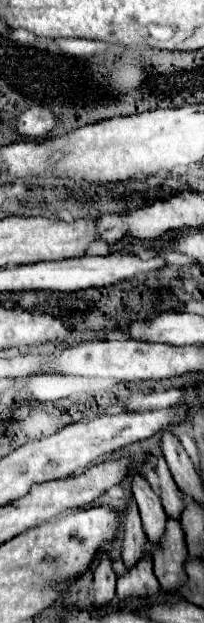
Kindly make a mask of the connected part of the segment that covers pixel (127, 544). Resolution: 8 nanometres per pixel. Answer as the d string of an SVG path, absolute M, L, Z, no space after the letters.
M132 501L128 509L124 511L124 537L122 537L122 559L126 567L132 567L146 551L148 551L148 539L142 529L142 519L138 513L136 503Z

